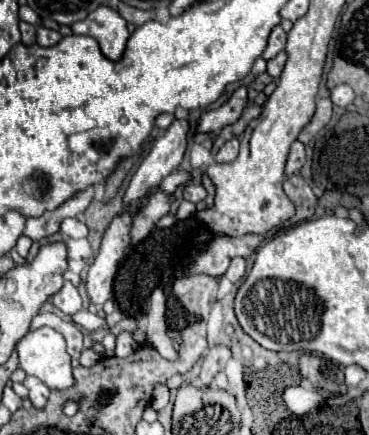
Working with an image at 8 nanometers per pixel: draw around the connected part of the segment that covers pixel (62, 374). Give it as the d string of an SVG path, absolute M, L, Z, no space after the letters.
M50 327L30 331L16 345L16 351L20 355L20 367L28 375L38 377L48 389L62 391L74 385L66 341L58 331Z

